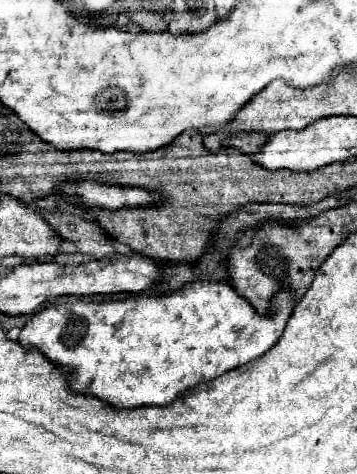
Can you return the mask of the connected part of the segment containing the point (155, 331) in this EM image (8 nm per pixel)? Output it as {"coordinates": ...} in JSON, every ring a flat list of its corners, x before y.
{"coordinates":[[196,281,184,285,172,295,140,295,124,301,76,301,54,303,32,315,18,335,24,349,34,347,52,365,58,365,68,375,68,387,74,393,98,397,112,407,146,407,170,405,180,393,228,373,252,359,264,355,280,339,284,325,294,309,292,293,284,291,274,297,272,315,258,315,254,307,240,297,230,283]]}

